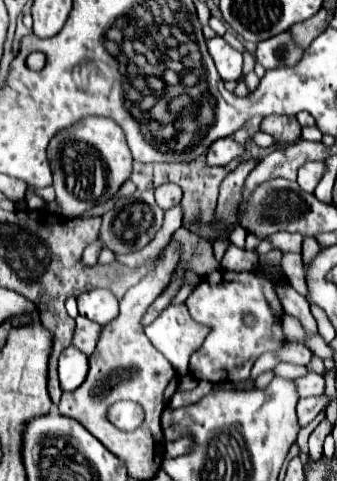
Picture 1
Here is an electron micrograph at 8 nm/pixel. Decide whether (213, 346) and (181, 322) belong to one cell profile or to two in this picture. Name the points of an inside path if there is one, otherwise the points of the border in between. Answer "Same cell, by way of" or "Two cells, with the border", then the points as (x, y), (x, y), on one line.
Two cells, with the border (183, 303), (194, 321), (206, 324), (209, 327), (206, 340), (190, 357), (189, 374)

